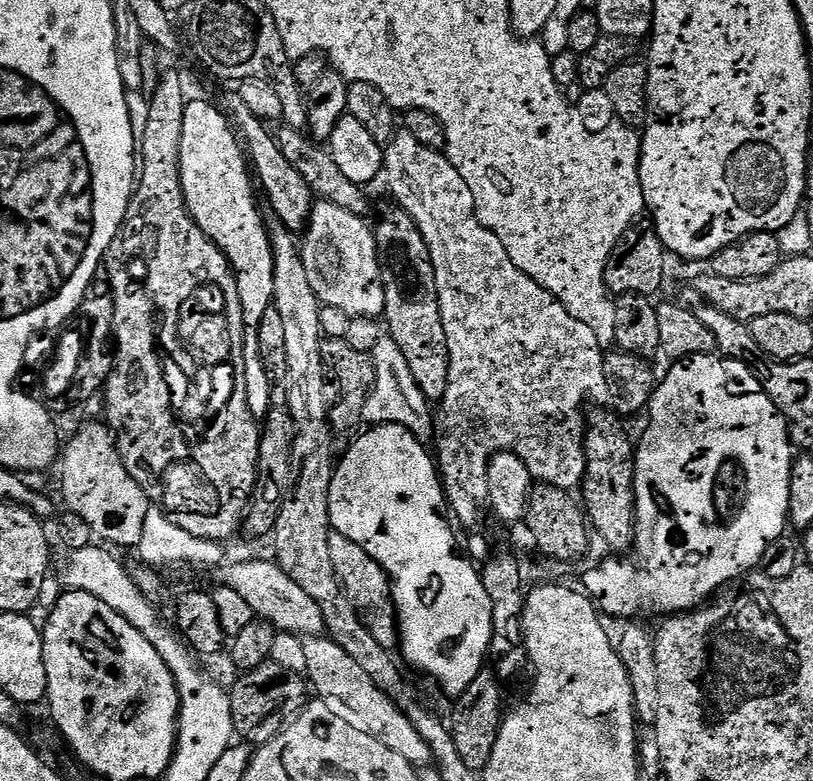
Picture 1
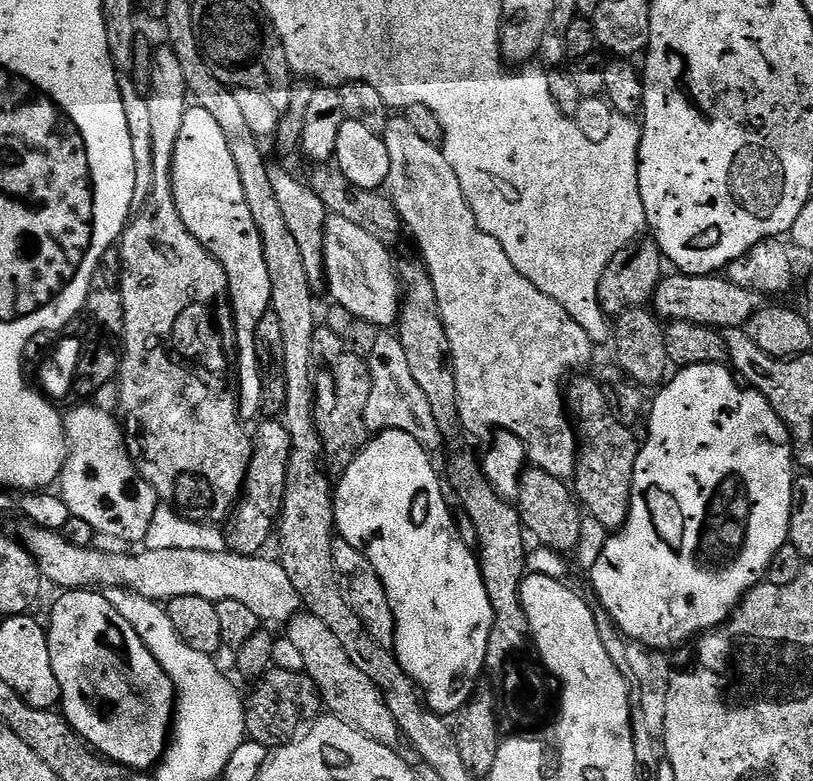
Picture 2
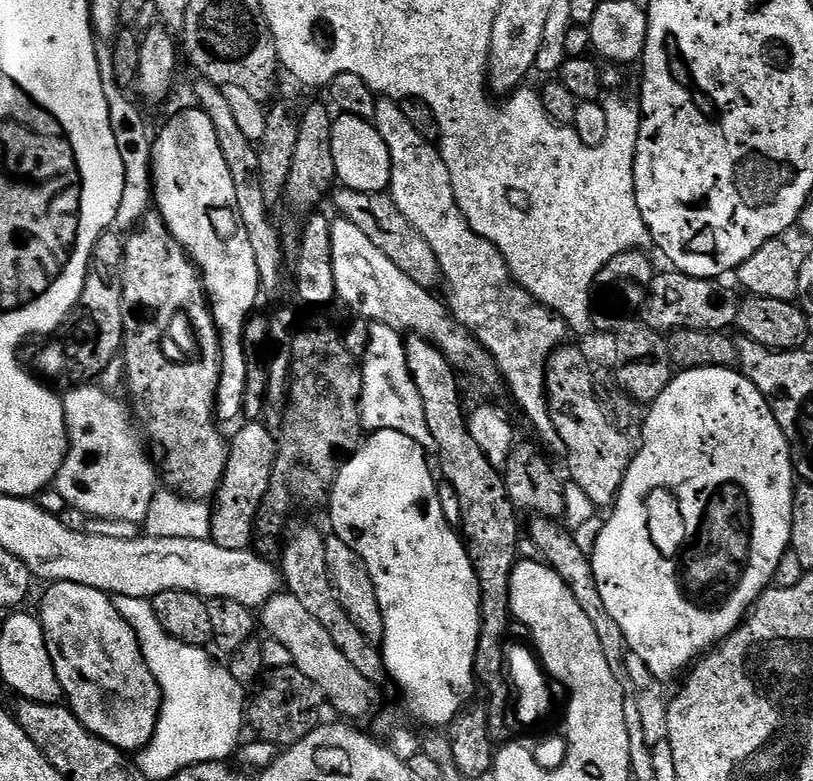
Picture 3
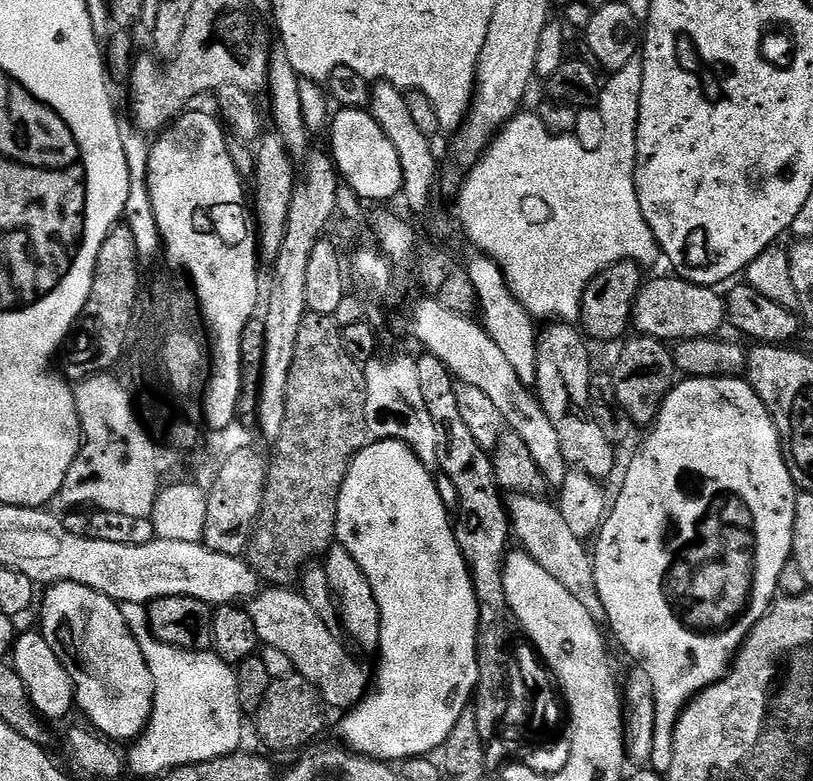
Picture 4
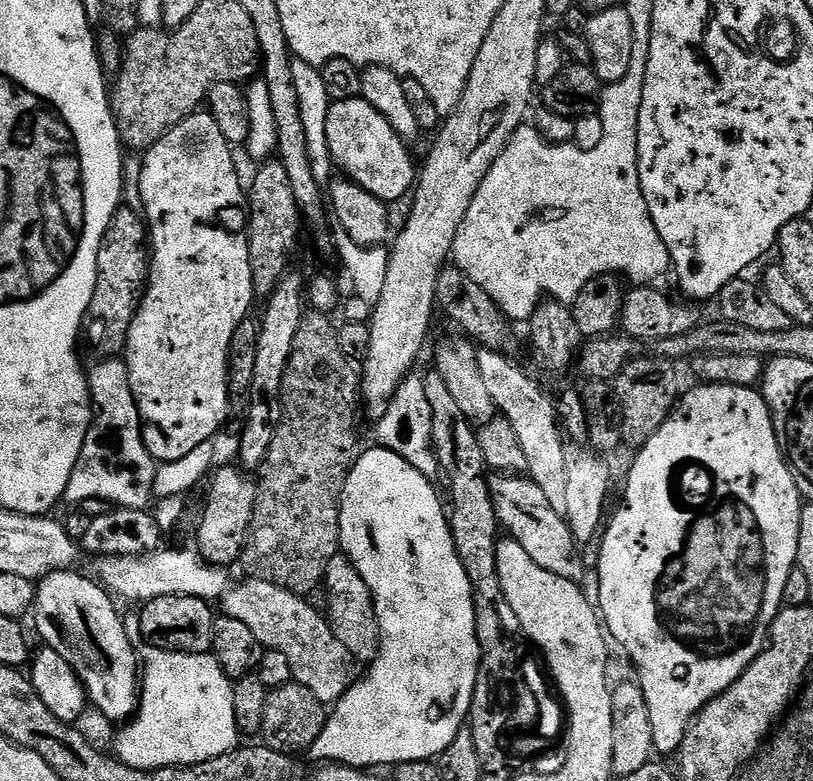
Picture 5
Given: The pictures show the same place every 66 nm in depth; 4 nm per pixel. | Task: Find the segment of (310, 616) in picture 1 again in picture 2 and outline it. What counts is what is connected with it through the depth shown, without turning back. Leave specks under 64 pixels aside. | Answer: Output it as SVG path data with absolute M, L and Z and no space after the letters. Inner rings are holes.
M28 522L23 525L25 528L18 532L19 539L22 541L28 553L36 560L36 565L40 567L40 575L45 581L53 580L54 583L60 587L60 590L88 590L93 586L100 586L96 584L104 584L103 586L111 586L114 588L128 588L131 592L137 592L140 596L145 596L151 600L157 602L167 602L172 600L176 596L197 596L198 598L206 598L213 602L218 600L225 600L226 598L234 598L234 602L243 602L250 610L254 610L254 614L262 622L268 622L268 620L281 620L281 622L287 621L289 618L297 615L301 611L302 605L300 602L300 595L298 590L294 590L294 586L290 583L290 578L286 574L286 570L281 566L279 559L272 558L272 560L263 560L263 555L257 554L254 556L240 556L237 552L229 552L227 550L222 552L203 552L202 550L154 550L148 548L140 552L137 556L127 556L124 552L99 552L96 546L83 548L82 546L72 545L66 540L60 532L51 532L45 528L37 528L35 524Z

